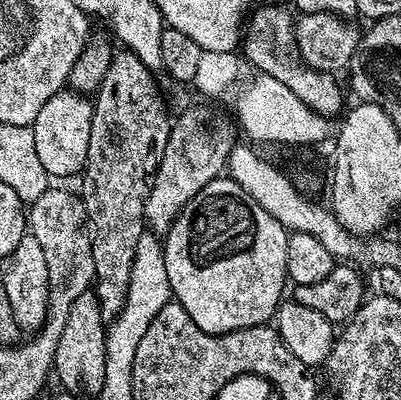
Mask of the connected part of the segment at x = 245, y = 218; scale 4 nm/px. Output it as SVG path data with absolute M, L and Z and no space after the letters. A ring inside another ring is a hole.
M220 178L209 182L177 214L163 240L165 274L169 274L172 297L201 330L214 336L268 323L284 299L283 287L289 284L285 266L288 235L281 222L249 198L235 180Z

